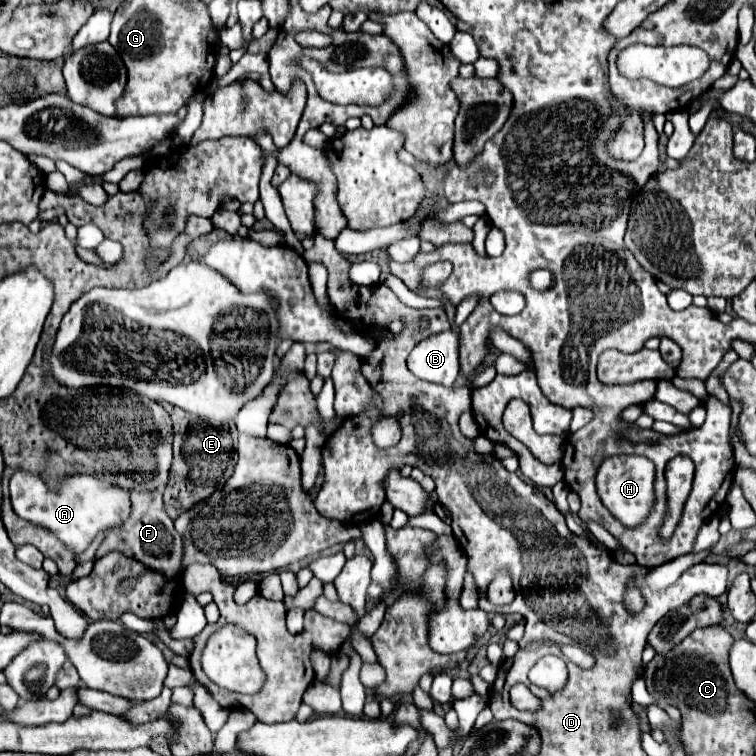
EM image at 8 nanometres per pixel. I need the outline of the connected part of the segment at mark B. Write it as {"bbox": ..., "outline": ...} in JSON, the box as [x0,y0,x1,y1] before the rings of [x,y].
{"bbox":[407,330,459,386],"outline":[[[445,330],[421,340],[409,354],[407,366],[421,380],[453,386],[459,374],[459,336]]]}

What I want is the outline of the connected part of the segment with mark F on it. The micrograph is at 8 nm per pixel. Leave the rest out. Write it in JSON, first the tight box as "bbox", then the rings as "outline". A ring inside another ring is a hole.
{"bbox":[93,490,185,580],"outline":[[[151,490],[151,492],[131,492],[131,502],[133,502],[133,512],[129,522],[125,524],[125,530],[119,534],[109,534],[101,546],[97,548],[97,554],[93,560],[99,560],[107,552],[121,552],[123,556],[135,558],[137,562],[145,564],[147,568],[161,572],[167,580],[175,580],[181,576],[181,562],[185,554],[185,546],[181,536],[173,528],[173,520],[167,516],[163,508],[163,492],[161,490]]]}

